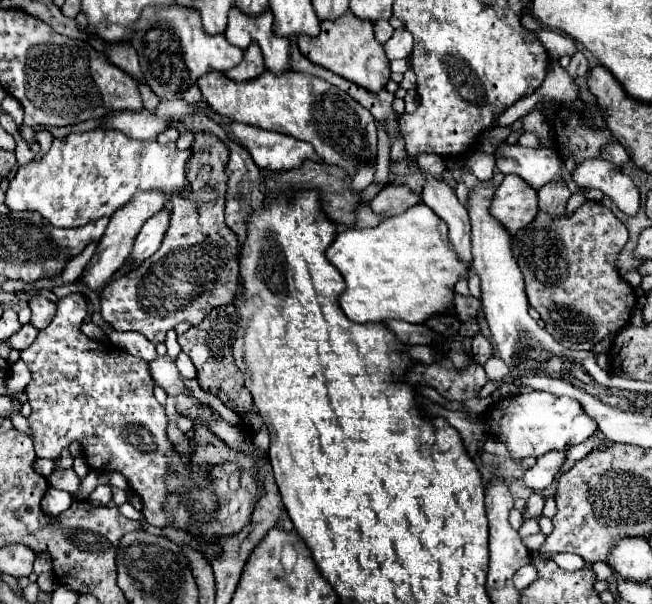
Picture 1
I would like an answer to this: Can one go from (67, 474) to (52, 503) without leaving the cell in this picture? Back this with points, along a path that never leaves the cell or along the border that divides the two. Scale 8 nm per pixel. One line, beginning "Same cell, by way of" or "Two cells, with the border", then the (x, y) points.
Two cells, with the border (50, 486), (54, 486), (55, 488), (71, 493), (71, 496), (73, 498)

